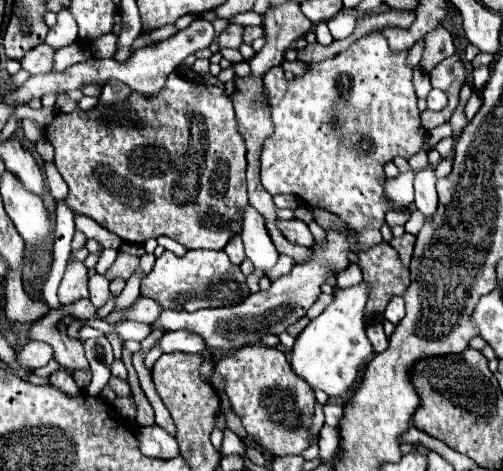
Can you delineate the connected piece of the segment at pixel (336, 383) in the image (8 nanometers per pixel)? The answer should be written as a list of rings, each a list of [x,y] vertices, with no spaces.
[[[365,282],[339,288],[333,302],[299,332],[291,348],[291,370],[311,388],[319,388],[331,398],[345,396],[357,378],[359,366],[373,356],[373,346],[365,334],[365,304],[369,292]]]

